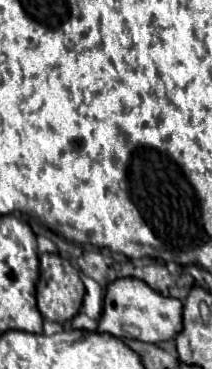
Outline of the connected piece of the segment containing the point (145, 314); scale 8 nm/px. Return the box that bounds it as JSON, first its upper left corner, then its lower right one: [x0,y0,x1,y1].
[99,278,183,342]

